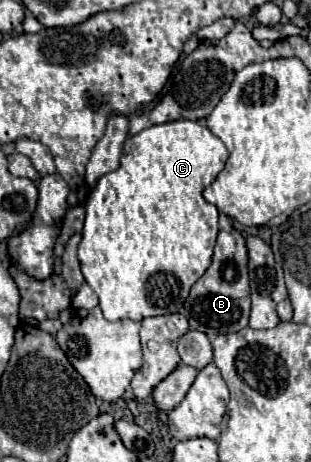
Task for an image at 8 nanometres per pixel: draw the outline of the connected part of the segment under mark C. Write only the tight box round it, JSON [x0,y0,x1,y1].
[78,119,229,321]

